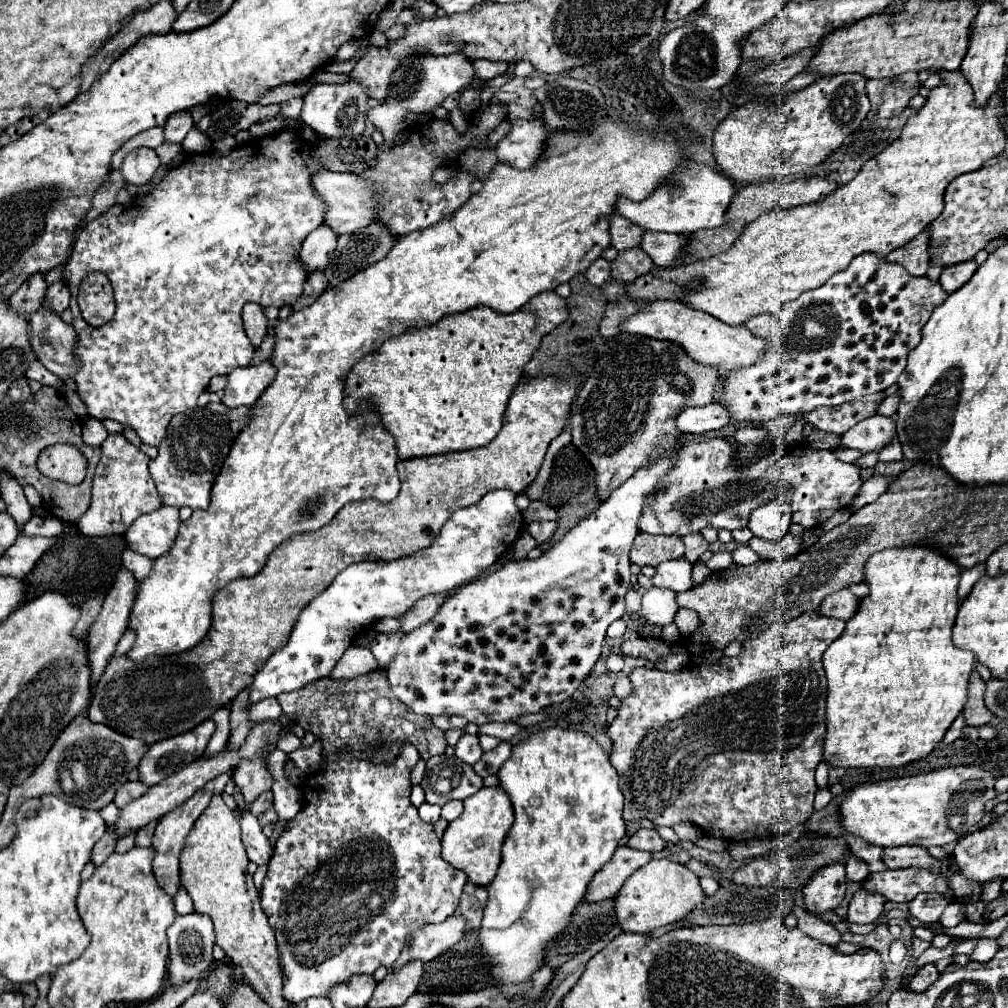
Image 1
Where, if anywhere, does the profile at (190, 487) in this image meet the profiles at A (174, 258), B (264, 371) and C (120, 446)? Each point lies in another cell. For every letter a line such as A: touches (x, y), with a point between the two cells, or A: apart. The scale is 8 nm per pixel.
A: touches (173, 418)
B: touches (235, 407)
C: touches (154, 483)

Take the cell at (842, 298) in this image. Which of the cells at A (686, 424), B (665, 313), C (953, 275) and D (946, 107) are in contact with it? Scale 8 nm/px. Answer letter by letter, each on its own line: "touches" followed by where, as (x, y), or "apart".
A: touches (725, 408)
B: touches (753, 363)
C: touches (942, 288)
D: touches (830, 277)

